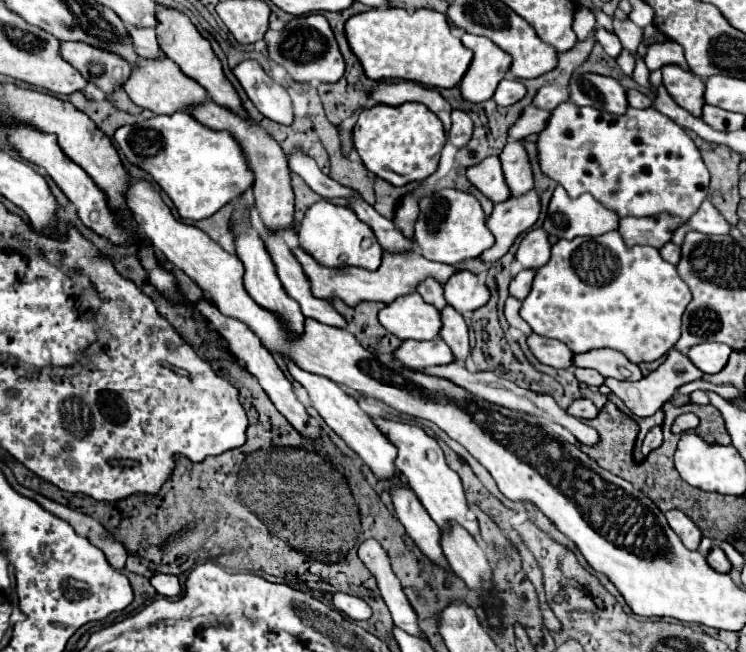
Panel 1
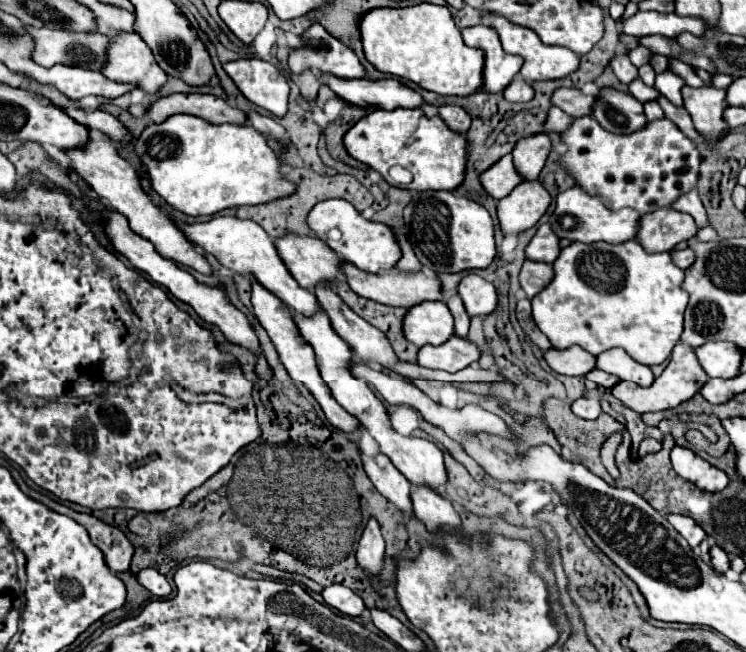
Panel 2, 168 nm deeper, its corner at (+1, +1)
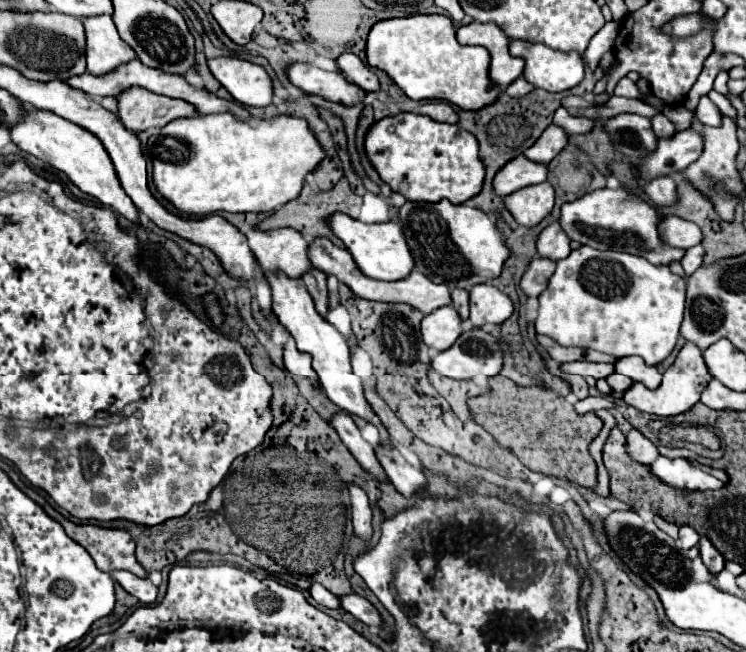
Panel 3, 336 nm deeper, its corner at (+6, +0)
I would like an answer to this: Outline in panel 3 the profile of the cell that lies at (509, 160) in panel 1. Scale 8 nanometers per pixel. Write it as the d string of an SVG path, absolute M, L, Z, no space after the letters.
M552 123L524 155L530 157L532 161L538 161L538 163L550 163L566 145L568 145L566 131Z

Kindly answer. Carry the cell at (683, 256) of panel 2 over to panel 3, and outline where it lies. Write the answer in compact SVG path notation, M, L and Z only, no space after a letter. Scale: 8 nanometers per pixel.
M696 245L696 247L690 247L688 251L686 251L686 257L682 259L682 267L684 267L684 271L686 271L686 275L690 275L690 273L694 273L700 265L702 265L702 259L704 259L704 247L702 245Z

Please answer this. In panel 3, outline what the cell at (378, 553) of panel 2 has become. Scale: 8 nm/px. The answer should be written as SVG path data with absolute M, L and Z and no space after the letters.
M348 485L350 491L350 503L352 503L352 521L354 521L354 531L356 535L370 539L372 535L372 511L368 505L366 493L358 485Z

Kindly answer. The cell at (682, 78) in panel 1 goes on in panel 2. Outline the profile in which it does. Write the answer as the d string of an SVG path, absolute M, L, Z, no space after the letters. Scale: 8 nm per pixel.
M711 86L701 88L683 88L683 104L685 110L691 114L695 128L705 136L707 142L715 142L727 124L723 122L723 92Z

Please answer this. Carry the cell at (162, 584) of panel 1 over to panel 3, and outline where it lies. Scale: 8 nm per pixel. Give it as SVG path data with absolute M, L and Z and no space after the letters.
M114 571L112 573L114 581L122 585L122 589L130 595L134 595L140 603L146 603L146 605L152 605L156 601L156 595L158 595L158 589L148 581L148 579L140 579L136 575L130 575L128 571Z

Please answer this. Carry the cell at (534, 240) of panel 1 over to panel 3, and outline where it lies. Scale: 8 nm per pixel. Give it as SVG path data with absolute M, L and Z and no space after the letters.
M552 223L540 233L540 237L538 237L538 255L540 257L560 261L560 259L568 257L570 251L572 251L570 239L564 233L564 229L560 227L560 223Z

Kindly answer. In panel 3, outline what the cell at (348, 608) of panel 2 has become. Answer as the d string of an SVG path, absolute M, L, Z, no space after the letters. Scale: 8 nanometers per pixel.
M312 583L310 589L308 589L308 593L310 593L312 599L314 599L318 605L322 605L322 607L328 607L328 609L338 609L338 607L340 607L338 597L332 595L332 593L330 593L326 587L322 587L320 583Z

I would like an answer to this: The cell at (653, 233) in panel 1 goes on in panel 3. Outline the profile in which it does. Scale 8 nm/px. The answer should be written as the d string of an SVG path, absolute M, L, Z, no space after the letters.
M666 215L662 219L660 233L662 233L662 239L668 241L670 247L690 249L690 247L702 243L702 231L700 231L700 227L694 225L694 223L690 223L690 221L686 221L686 219L674 217L674 215Z

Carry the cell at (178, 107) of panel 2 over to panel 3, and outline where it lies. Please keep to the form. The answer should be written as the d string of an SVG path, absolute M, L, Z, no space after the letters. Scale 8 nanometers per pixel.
M128 87L116 99L118 99L118 117L120 117L120 121L124 123L126 129L136 131L136 133L138 131L146 131L150 127L164 127L170 121L180 119L180 117L198 115L198 113L194 113L192 105L184 105L184 101L156 95L156 93L148 91L148 89L142 89L142 87Z

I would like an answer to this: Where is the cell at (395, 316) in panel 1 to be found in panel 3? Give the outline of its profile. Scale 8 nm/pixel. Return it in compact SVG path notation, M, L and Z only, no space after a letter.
M448 305L436 309L434 313L422 319L422 339L434 351L444 351L454 345L454 341L462 335L462 319L458 311Z

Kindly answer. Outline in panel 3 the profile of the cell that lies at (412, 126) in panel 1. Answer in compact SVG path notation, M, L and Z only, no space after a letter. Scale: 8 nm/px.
M398 113L394 117L386 117L378 121L366 135L366 155L372 161L374 169L378 171L380 179L392 187L392 191L400 189L400 183L406 181L406 201L420 201L420 203L438 203L448 199L454 205L460 205L474 195L480 193L484 183L484 165L478 157L478 143L474 141L472 133L466 133L460 125L438 123L430 117L422 117L416 113Z

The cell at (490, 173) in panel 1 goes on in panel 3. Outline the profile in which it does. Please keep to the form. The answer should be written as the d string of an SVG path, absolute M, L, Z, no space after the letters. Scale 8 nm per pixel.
M520 155L514 161L510 161L510 165L506 165L506 169L498 171L498 177L494 177L494 189L498 195L504 197L522 187L546 181L546 175L548 175L546 165L534 163L528 157Z

